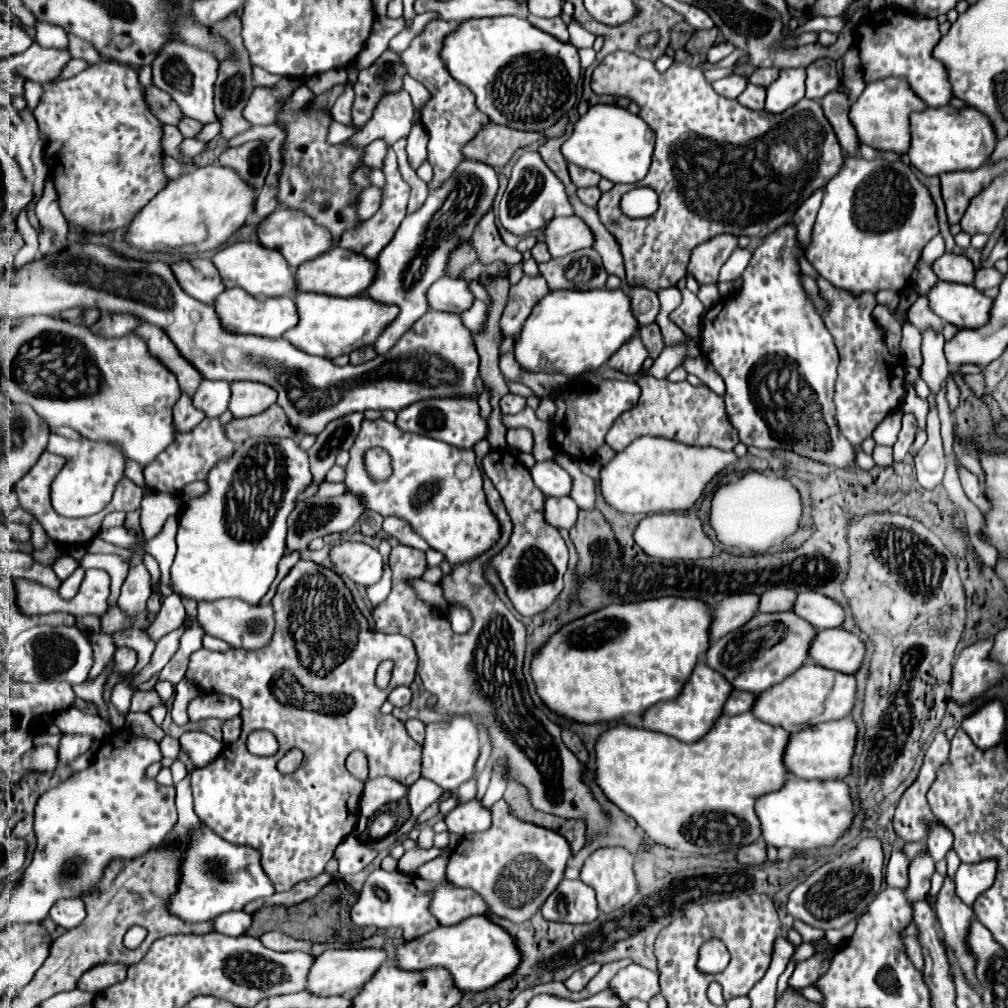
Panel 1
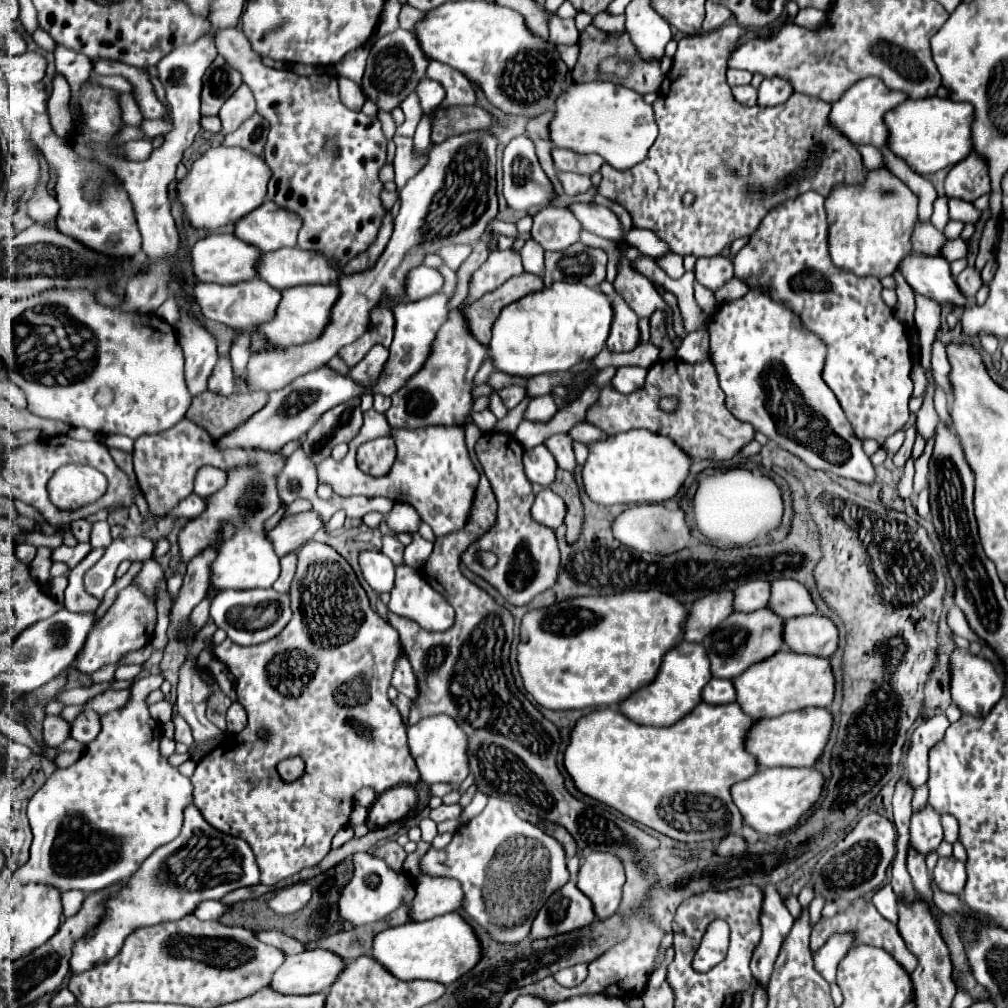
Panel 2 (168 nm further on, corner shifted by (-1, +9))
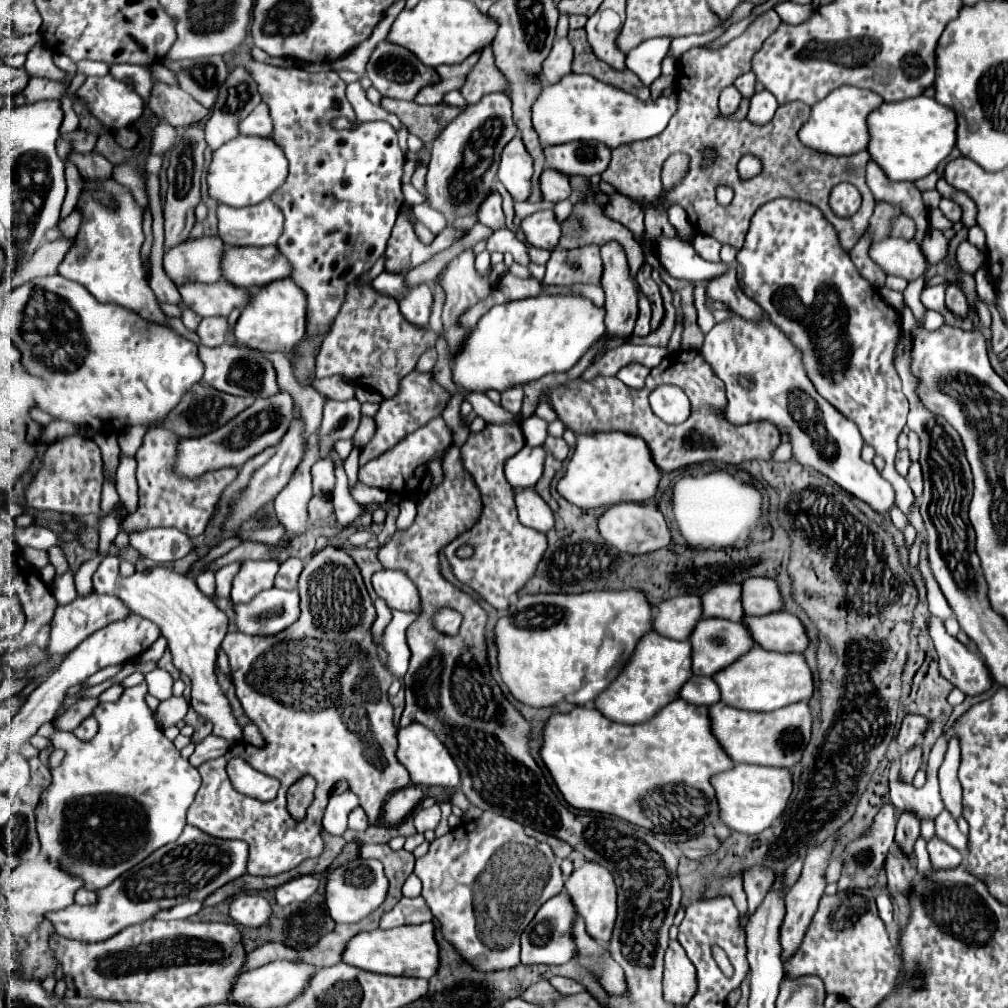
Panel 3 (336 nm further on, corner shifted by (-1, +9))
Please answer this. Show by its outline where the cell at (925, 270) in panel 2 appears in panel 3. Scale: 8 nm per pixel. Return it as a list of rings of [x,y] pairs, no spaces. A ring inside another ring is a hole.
[[[890,237],[882,243],[874,243],[868,253],[886,275],[896,275],[906,281],[926,277],[930,269],[930,263],[926,261],[920,245],[914,241]]]

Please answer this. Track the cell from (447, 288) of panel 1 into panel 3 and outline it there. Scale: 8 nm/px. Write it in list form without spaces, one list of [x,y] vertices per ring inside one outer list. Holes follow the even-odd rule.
[[[382,271],[374,281],[372,287],[384,295],[390,297],[400,297],[406,291],[406,277],[402,273],[390,273],[390,271]]]

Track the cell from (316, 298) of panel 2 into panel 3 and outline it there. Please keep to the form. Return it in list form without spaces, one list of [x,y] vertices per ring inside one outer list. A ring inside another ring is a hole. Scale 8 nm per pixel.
[[[280,279],[262,287],[252,297],[250,307],[242,309],[242,315],[234,325],[234,335],[238,343],[244,343],[252,349],[288,353],[296,343],[300,343],[302,335],[306,335],[306,323],[308,323],[306,293],[292,279]]]

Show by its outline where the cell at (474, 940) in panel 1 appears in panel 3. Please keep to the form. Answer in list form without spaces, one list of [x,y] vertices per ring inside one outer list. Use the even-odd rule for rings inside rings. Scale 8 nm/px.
[[[432,921],[422,925],[404,925],[386,931],[384,929],[364,931],[358,933],[354,939],[350,939],[346,955],[342,955],[342,961],[372,973],[432,979],[440,967],[440,947],[434,935],[436,935],[436,925]]]

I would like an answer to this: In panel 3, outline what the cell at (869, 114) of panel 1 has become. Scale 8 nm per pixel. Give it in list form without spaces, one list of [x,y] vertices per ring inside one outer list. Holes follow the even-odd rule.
[[[842,85],[834,89],[826,99],[822,99],[822,103],[816,103],[812,107],[812,115],[808,123],[800,129],[798,137],[806,147],[814,147],[816,151],[830,155],[852,155],[864,151],[870,143],[868,115],[882,103],[884,99],[874,91],[860,89],[854,85]]]

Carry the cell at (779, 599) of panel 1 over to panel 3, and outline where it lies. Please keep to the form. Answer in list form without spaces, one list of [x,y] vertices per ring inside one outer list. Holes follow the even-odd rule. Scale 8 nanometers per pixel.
[[[720,583],[714,591],[702,595],[702,605],[706,607],[706,617],[722,617],[730,621],[742,621],[742,585],[740,583]]]

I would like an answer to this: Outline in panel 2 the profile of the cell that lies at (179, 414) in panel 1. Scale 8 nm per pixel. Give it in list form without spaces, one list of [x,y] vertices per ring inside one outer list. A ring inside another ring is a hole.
[[[180,319],[176,335],[186,357],[186,385],[192,395],[206,391],[206,379],[218,361],[218,343],[214,337],[196,323]]]

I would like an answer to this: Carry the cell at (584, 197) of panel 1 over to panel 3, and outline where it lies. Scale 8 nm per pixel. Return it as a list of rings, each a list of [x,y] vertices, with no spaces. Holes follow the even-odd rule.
[[[544,171],[542,179],[540,179],[540,187],[542,187],[542,195],[546,201],[564,201],[570,197],[572,193],[572,185],[570,185],[570,177],[562,175],[560,171]]]

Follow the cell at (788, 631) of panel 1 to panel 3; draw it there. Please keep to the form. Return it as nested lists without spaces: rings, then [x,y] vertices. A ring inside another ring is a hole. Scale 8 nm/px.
[[[706,617],[698,627],[694,629],[694,635],[690,635],[692,643],[692,659],[694,659],[694,675],[704,675],[704,677],[714,677],[718,671],[726,669],[734,661],[738,661],[742,655],[746,655],[752,647],[756,647],[754,637],[748,631],[748,625],[738,621],[728,621],[728,619],[716,619],[716,617]]]

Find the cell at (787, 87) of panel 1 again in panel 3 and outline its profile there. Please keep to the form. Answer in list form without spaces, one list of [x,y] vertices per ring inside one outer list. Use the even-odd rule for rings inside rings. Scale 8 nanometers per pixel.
[[[760,91],[760,93],[754,93],[752,95],[752,101],[750,101],[750,111],[748,111],[748,119],[752,123],[768,123],[770,117],[774,117],[778,109],[778,101],[774,99],[774,95],[770,95],[770,91]]]

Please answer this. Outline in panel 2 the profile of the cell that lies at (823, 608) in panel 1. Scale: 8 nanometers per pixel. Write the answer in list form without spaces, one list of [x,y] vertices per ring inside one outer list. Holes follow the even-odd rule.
[[[774,579],[770,583],[768,607],[776,615],[782,615],[782,619],[816,613],[816,605],[810,593],[806,591],[804,585],[800,585],[794,579]]]

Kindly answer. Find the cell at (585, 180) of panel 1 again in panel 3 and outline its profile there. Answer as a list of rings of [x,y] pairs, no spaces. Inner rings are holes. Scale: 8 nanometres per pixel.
[[[574,141],[566,145],[544,147],[544,155],[548,169],[582,177],[602,173],[610,163],[610,149],[594,141]]]

